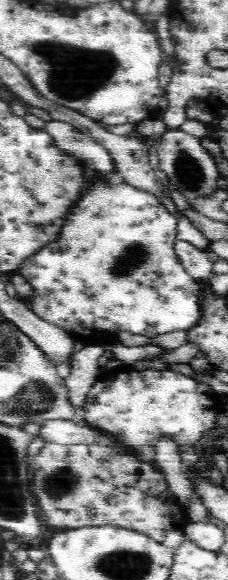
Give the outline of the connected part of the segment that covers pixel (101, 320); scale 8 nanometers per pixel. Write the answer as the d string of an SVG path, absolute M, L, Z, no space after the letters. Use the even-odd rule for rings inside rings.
M124 182L119 185L94 183L94 191L75 204L67 221L63 238L47 244L19 272L35 289L34 298L27 302L38 316L59 324L83 344L112 336L110 330L152 338L170 330L186 331L196 324L200 318L200 282L187 273L175 254L177 219L156 196Z

